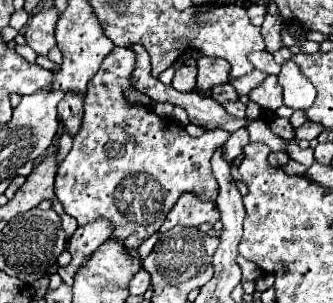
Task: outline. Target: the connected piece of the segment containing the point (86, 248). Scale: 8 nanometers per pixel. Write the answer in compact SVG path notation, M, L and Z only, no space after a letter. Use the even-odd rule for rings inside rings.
M93 220L87 226L79 226L69 240L69 254L71 262L65 268L59 268L59 276L65 284L73 286L73 276L79 266L111 236L113 224L109 220Z

